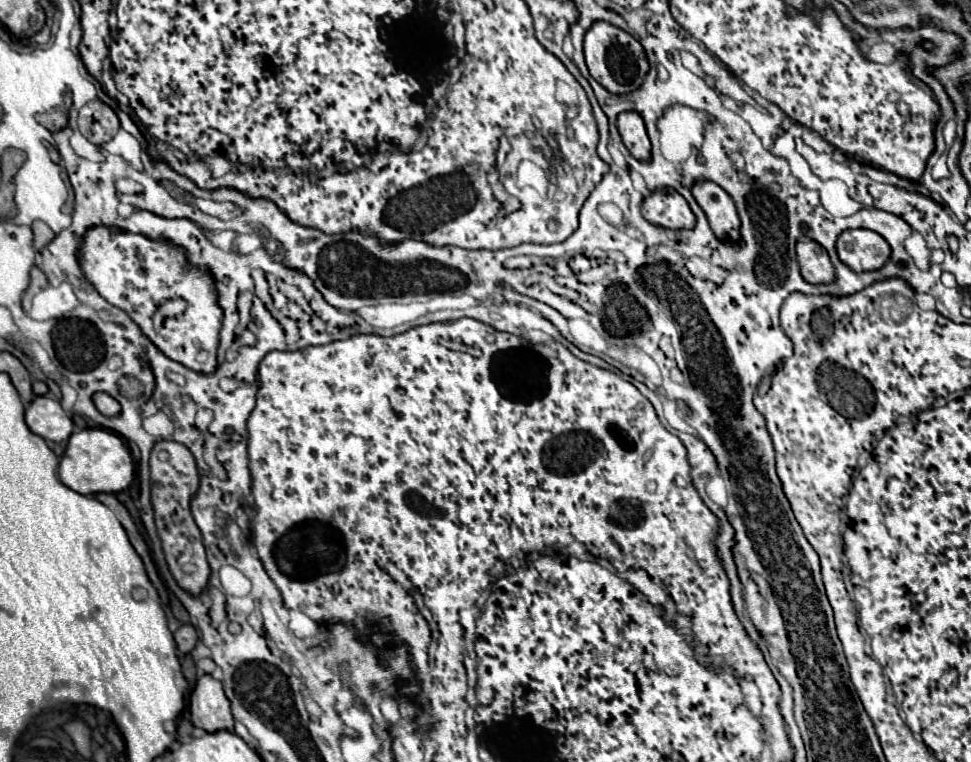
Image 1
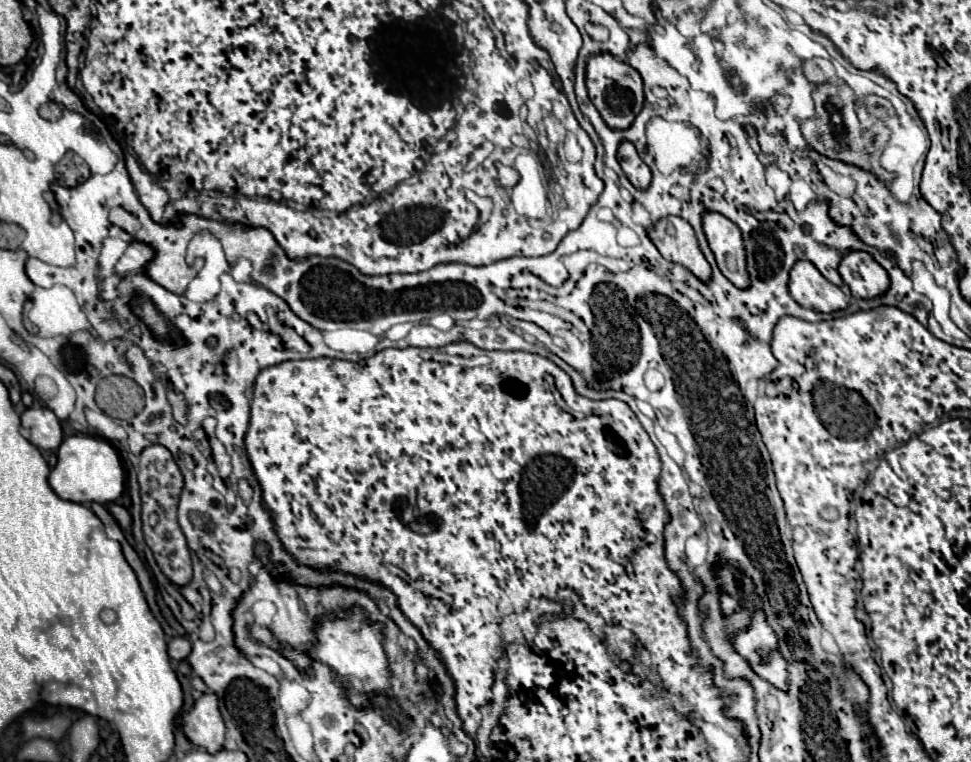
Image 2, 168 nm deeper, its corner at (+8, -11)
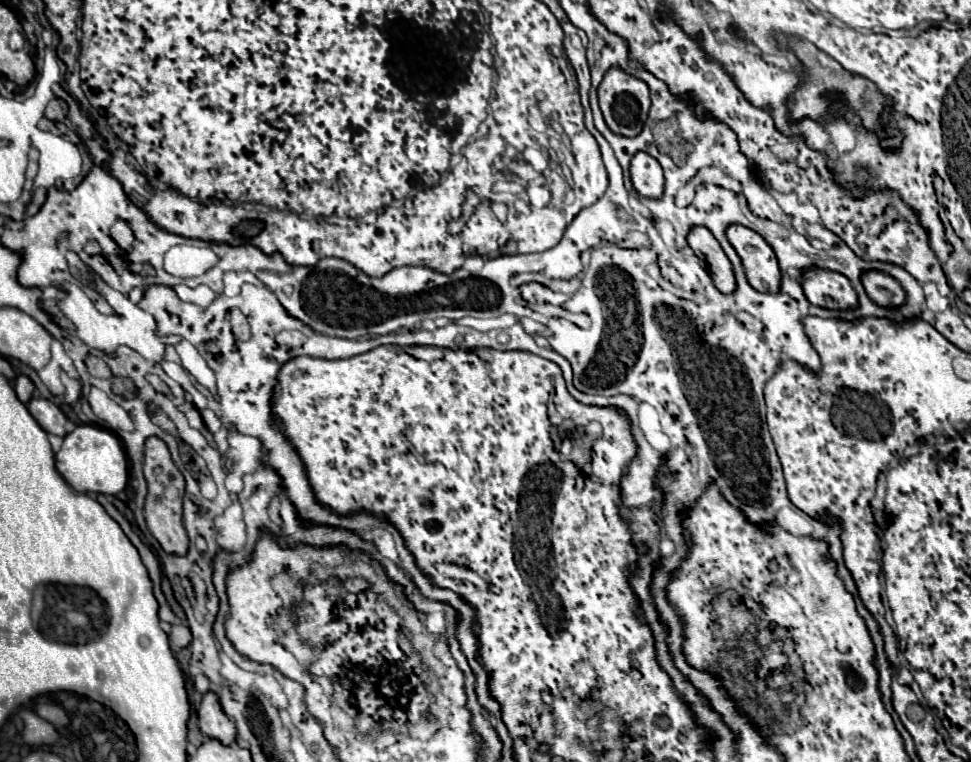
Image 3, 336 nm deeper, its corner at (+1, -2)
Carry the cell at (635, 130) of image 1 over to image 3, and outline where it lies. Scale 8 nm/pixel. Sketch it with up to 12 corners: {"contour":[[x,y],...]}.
{"contour":[[638,151],[630,161],[634,189],[662,197],[664,175],[652,155]]}

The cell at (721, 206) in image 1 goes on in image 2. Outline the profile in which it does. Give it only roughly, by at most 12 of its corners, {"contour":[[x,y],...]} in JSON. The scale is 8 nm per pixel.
{"contour":[[707,212],[703,230],[725,278],[747,288],[739,228]]}

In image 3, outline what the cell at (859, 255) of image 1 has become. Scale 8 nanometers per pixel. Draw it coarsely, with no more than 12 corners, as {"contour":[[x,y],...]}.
{"contour":[[876,269],[860,279],[868,297],[882,307],[904,303],[894,277]]}

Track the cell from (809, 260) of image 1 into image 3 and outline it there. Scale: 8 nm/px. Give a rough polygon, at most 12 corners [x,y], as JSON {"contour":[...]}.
{"contour":[[806,267],[802,289],[818,307],[858,305],[852,283],[836,271]]}

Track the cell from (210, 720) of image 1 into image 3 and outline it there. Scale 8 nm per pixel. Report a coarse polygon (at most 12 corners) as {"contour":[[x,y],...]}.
{"contour":[[212,691],[202,697],[198,725],[204,735],[232,745],[236,725]]}

